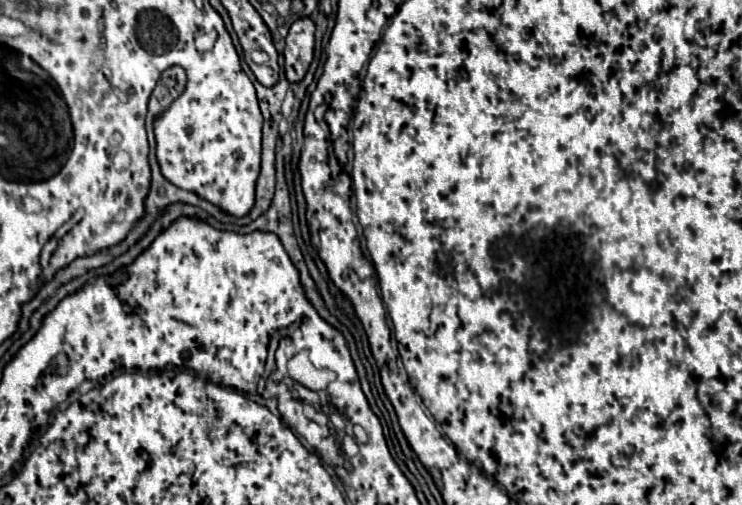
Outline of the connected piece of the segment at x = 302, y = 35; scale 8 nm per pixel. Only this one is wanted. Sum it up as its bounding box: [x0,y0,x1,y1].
[285,18,315,82]

